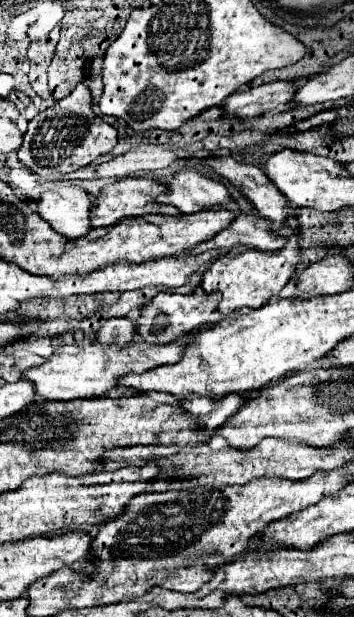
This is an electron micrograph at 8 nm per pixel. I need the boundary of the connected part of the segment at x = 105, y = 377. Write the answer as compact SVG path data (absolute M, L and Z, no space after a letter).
M180 338L172 344L148 344L148 342L134 342L130 346L108 346L102 348L98 342L94 342L92 346L60 346L52 352L52 356L36 366L26 370L22 376L26 380L30 380L36 388L36 396L44 398L44 400L76 400L76 398L92 398L92 396L102 396L106 390L114 388L118 378L130 372L142 374L150 368L162 366L162 364L174 364L176 360L180 360L182 350L186 346L188 338Z

